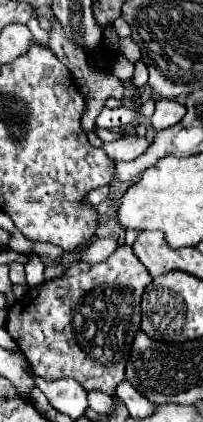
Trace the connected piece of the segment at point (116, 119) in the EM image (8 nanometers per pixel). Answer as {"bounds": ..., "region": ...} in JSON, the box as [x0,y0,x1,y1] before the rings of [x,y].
{"bounds":[97,100,155,128],"region":[[[148,100],[140,108],[103,108],[99,118],[97,118],[97,126],[101,128],[119,128],[119,126],[136,124],[139,120],[149,119],[155,109],[155,101]]]}

